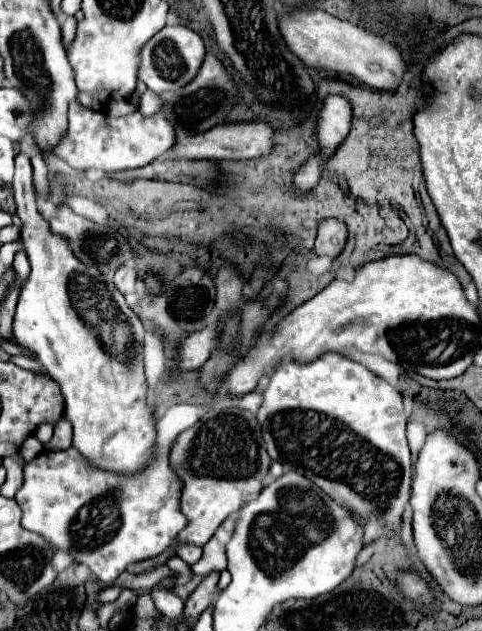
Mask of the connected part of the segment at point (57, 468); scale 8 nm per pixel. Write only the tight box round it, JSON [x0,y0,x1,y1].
[16,447,202,587]

